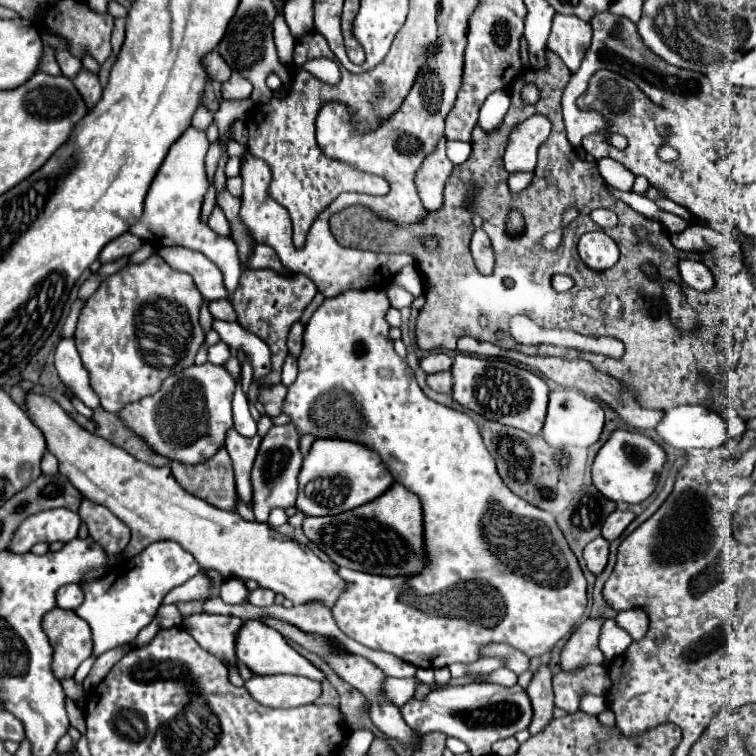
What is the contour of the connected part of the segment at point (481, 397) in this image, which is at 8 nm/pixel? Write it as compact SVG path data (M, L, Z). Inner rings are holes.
M457 354L453 358L451 372L453 372L453 398L463 408L481 414L487 420L519 428L527 434L541 432L549 396L549 386L541 376L519 366L513 366L505 360L477 358L469 354Z

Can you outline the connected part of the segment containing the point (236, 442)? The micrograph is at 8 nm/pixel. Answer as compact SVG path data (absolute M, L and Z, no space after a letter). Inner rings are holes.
M235 428L227 430L225 438L225 448L233 460L233 470L235 470L235 482L237 482L237 494L245 504L251 504L251 484L249 484L249 474L251 474L251 464L255 460L255 452L261 444L261 436L245 438L241 436Z

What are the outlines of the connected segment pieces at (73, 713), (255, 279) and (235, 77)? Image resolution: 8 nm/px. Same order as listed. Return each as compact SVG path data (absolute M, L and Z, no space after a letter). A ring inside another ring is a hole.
M67 698L67 714L69 714L69 720L71 720L71 726L77 728L81 734L87 732L87 726L85 726L85 718L83 718L83 712L75 706L73 700Z
M246 269L241 273L239 288L233 294L233 308L239 316L239 324L257 334L271 348L273 372L265 376L259 384L279 384L281 382L281 366L287 356L287 334L293 322L297 322L305 310L305 306L313 300L317 288L304 274L279 275L271 269Z
M237 72L231 74L231 78L227 82L223 82L221 94L225 100L245 100L251 96L251 82L243 80Z

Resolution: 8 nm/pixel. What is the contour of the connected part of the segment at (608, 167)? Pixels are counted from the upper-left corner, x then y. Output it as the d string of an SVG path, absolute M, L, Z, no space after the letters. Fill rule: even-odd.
M603 158L597 162L599 166L599 172L605 176L605 182L617 190L623 190L623 192L631 192L633 190L633 182L635 182L635 176L623 168L619 162L611 160L611 158Z

